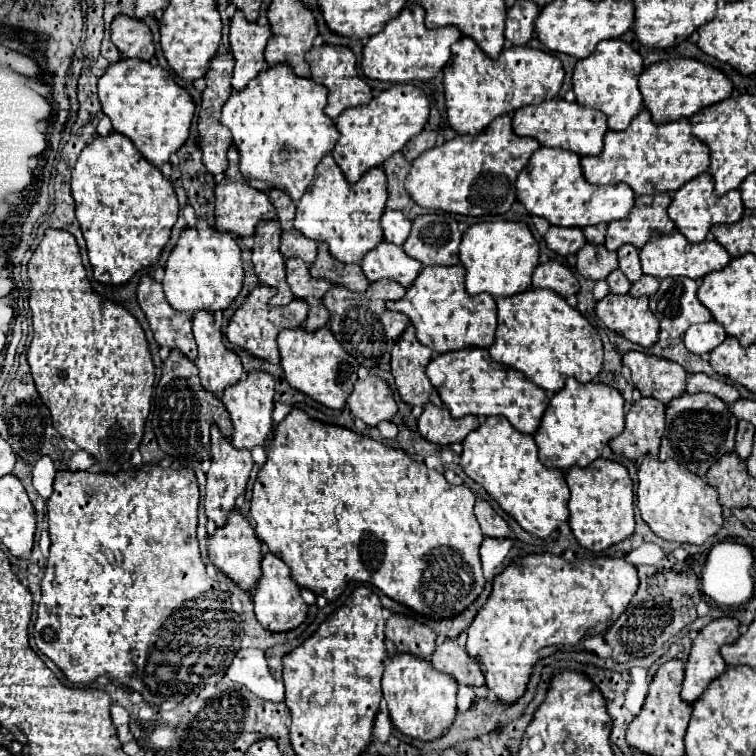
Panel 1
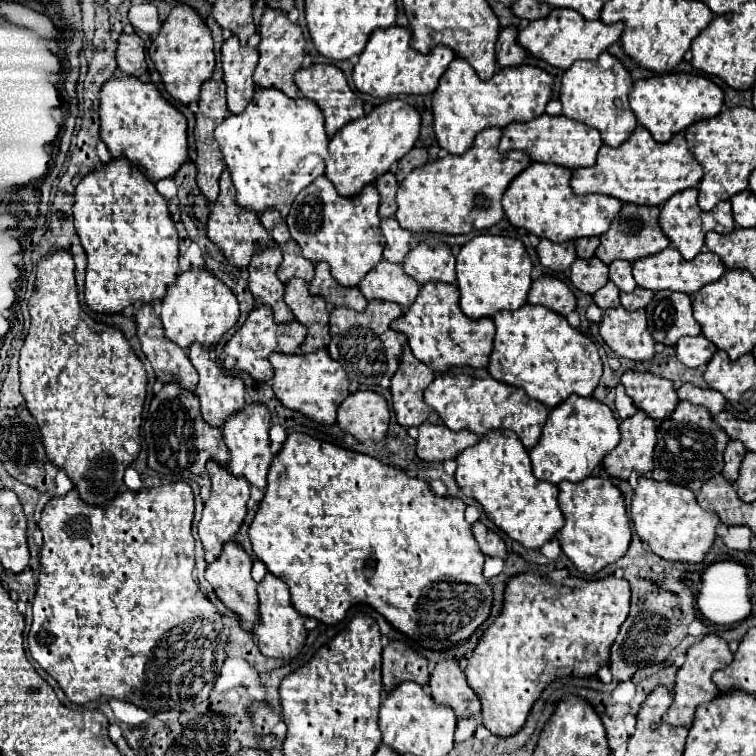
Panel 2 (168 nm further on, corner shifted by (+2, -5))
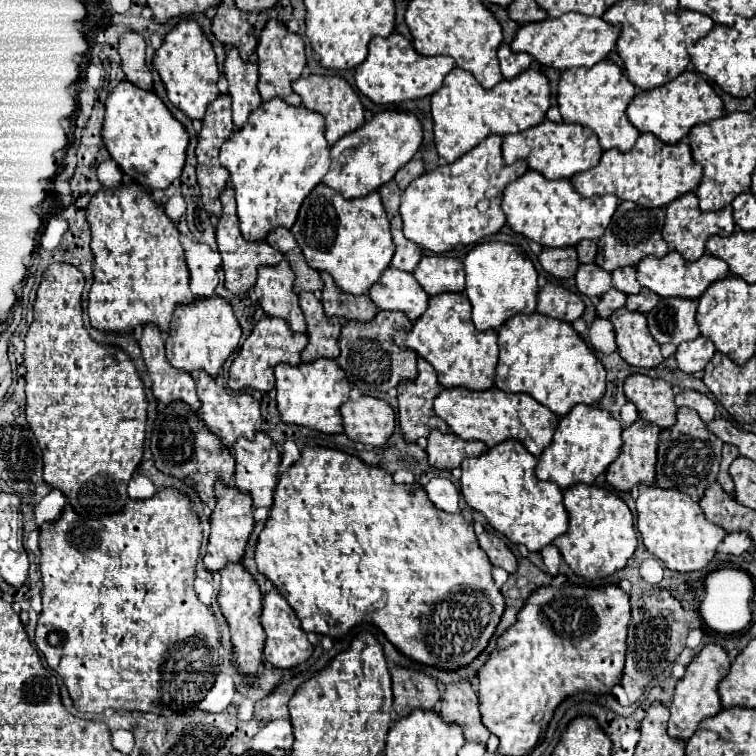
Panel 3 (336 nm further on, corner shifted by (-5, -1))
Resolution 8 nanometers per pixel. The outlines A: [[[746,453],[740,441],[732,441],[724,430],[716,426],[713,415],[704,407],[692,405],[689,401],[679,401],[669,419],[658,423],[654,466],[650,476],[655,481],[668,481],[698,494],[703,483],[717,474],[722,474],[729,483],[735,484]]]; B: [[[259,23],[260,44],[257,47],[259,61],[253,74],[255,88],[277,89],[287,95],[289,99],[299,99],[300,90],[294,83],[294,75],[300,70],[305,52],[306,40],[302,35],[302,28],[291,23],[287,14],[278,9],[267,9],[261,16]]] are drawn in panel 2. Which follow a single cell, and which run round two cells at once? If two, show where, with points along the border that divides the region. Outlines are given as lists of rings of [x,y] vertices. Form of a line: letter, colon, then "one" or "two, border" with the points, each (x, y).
A: two, border (730, 439), (723, 448), (721, 473)
B: one

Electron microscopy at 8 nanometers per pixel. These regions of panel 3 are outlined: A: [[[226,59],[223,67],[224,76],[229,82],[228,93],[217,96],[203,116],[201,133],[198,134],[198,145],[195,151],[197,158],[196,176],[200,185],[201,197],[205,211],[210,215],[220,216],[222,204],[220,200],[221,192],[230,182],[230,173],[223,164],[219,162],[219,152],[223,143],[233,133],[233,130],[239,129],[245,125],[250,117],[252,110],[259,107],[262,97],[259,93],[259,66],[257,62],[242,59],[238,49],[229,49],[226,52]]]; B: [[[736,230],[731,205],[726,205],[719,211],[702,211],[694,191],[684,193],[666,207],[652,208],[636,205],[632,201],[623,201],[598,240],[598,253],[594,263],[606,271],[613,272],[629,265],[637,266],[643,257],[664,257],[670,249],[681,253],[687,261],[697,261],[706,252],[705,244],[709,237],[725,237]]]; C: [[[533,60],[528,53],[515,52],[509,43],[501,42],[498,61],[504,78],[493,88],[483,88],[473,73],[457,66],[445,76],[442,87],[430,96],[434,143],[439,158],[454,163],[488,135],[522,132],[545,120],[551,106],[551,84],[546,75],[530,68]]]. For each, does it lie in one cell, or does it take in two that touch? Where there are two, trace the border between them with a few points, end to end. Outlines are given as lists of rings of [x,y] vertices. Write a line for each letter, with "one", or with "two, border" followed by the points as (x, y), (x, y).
A: two, border (227, 94), (231, 100), (231, 119), (234, 129)
B: two, border (666, 207), (661, 235), (671, 248)
C: two, border (530, 68), (518, 72), (511, 78), (503, 78)

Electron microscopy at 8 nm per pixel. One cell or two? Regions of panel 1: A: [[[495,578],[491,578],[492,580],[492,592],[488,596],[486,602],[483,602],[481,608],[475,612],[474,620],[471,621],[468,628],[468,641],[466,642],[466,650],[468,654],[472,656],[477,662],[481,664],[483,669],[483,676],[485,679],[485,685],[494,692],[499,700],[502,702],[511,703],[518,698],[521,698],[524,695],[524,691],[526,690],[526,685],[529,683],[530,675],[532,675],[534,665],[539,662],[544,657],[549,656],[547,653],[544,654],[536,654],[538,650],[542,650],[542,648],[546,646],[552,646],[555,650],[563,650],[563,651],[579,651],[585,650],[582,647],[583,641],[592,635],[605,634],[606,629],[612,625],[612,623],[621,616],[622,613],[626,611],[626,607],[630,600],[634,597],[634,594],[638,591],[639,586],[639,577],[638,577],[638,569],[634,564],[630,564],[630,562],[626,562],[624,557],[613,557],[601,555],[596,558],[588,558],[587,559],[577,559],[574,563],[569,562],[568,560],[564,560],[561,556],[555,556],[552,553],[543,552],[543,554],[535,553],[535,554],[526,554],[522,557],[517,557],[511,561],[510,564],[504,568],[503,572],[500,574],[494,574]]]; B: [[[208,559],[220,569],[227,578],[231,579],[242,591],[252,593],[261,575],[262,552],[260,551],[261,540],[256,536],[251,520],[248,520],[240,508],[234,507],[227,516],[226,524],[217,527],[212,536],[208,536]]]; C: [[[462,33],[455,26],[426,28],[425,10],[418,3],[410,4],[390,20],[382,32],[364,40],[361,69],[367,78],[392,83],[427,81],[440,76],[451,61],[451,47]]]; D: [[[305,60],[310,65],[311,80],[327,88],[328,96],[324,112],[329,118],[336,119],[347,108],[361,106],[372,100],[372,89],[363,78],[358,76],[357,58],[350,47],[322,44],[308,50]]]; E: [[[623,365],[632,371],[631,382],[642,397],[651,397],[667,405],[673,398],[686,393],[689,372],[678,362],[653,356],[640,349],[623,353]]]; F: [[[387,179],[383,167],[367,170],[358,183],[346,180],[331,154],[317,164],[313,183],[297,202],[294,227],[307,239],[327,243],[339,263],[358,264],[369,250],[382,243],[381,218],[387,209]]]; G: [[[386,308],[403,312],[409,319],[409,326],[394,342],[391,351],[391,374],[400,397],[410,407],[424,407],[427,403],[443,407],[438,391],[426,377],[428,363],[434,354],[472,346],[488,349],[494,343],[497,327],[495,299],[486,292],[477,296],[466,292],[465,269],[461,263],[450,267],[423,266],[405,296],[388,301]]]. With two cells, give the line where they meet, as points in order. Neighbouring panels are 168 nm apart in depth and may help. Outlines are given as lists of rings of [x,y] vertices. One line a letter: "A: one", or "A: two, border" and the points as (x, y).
A: one
B: one
C: one
D: one
E: one
F: one
G: two, border (409, 323), (413, 326), (417, 340), (425, 344), (434, 353)

